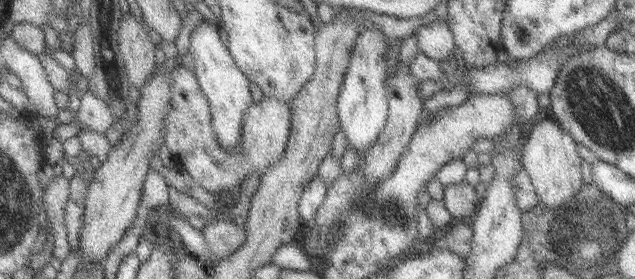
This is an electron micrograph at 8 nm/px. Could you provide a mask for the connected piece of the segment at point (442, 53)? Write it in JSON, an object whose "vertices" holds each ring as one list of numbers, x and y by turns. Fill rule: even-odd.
{"vertices":[[447,21,424,25,414,31,414,34,419,47,418,53,422,53,425,57,440,62,453,56,454,37]]}

